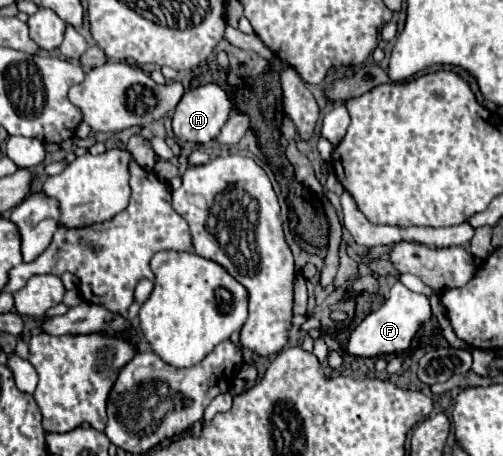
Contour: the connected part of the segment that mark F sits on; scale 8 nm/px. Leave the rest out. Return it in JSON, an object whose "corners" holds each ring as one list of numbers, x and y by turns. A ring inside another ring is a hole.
{"corners":[[396,283,390,289,390,297,384,301,384,305,370,313,350,335,348,339,348,353,356,357,376,357,376,355,400,355,412,347,412,341,418,333,418,329,430,321,432,311,426,295,414,293,406,289,402,283]]}

